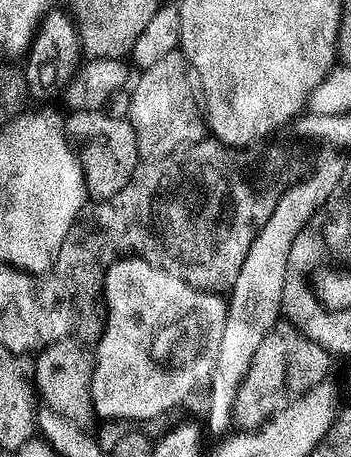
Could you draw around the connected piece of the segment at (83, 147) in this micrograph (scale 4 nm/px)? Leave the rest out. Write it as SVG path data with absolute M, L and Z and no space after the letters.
M105 110L69 112L64 124L66 138L76 148L78 164L82 169L86 194L91 200L111 199L130 179L131 173L140 162L134 130L122 117Z

